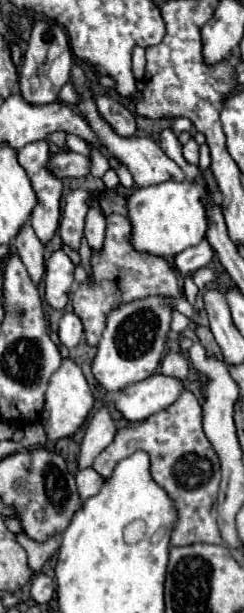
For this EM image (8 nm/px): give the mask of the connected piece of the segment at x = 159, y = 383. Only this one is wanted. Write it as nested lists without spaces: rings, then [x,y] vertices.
[[[151,375],[141,383],[125,387],[117,395],[113,407],[127,421],[147,419],[153,413],[169,407],[181,393],[183,393],[183,383],[179,379],[165,375]]]

